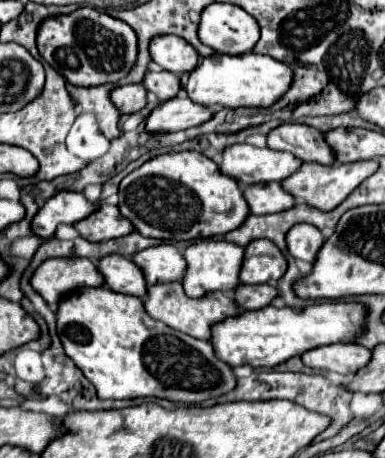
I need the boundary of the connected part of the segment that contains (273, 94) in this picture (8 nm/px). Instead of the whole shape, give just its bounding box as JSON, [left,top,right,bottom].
[181,52,291,108]

